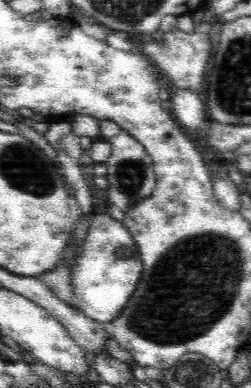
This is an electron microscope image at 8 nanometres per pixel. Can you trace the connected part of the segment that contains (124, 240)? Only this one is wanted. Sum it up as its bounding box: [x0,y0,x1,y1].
[72,213,142,324]

